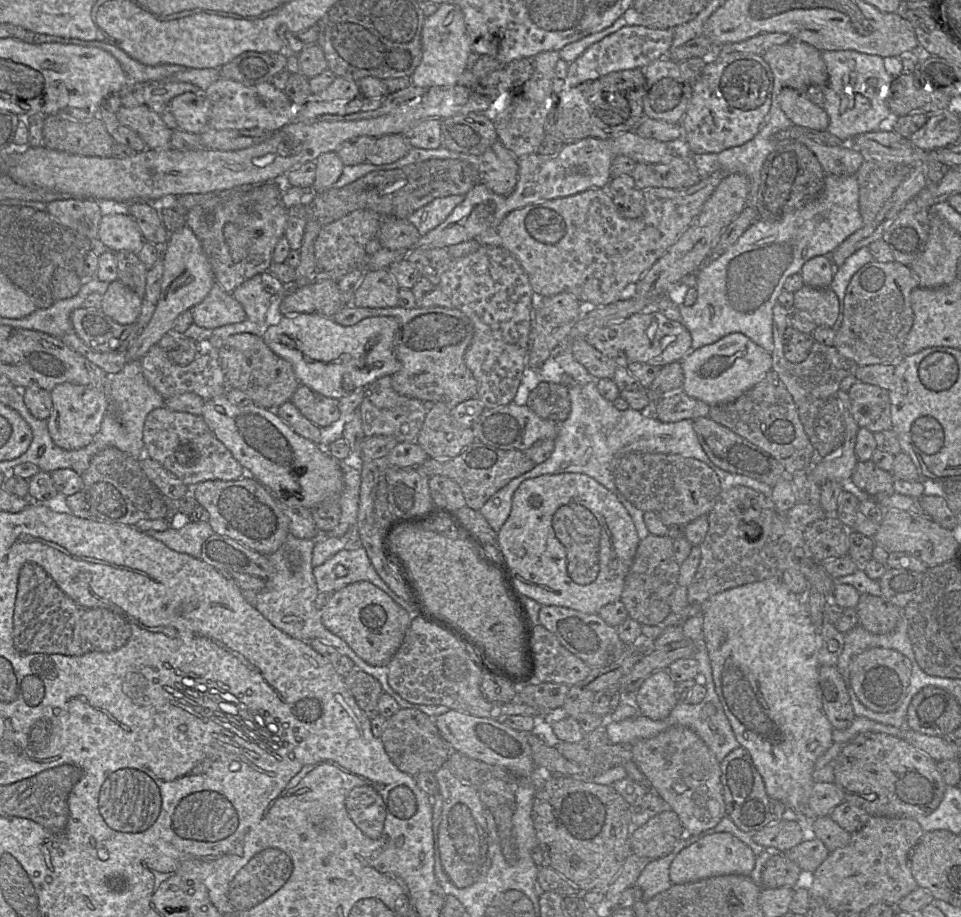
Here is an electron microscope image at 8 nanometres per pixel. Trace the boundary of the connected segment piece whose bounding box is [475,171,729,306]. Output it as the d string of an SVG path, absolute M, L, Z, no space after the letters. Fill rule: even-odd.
M715 171L697 184L682 189L647 187L642 190L644 214L637 219L622 217L606 188L533 203L510 212L500 224L475 240L511 253L525 271L535 294L548 297L568 292L580 302L605 306L631 291L690 226L727 175Z

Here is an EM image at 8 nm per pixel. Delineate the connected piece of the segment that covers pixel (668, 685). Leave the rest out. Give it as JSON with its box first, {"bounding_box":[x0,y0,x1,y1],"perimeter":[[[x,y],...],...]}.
{"bounding_box":[635,669,680,720],"perimeter":[[[667,669],[654,672],[635,694],[639,713],[652,720],[667,718],[680,701],[676,685]]]}

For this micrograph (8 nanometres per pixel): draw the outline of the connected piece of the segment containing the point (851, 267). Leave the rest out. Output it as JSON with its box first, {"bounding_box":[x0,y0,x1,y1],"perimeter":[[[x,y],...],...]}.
{"bounding_box":[829,247,873,332],"perimeter":[[[862,247],[848,257],[840,267],[835,268],[834,277],[829,287],[839,300],[839,315],[832,327],[836,332],[840,329],[844,319],[844,297],[851,278],[860,268],[873,260],[869,247]]]}

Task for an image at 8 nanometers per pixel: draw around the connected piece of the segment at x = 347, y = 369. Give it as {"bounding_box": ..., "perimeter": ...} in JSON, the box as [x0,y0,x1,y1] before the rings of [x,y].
{"bounding_box":[262,313,400,400],"perimeter":[[[290,313],[268,321],[262,329],[262,338],[267,346],[279,357],[288,361],[294,370],[300,385],[307,386],[313,391],[339,400],[349,395],[342,387],[344,375],[350,375],[354,390],[367,387],[369,384],[384,376],[392,376],[400,369],[400,363],[394,352],[394,337],[398,329],[398,321],[391,316],[369,317],[353,326],[342,326],[333,317],[320,314]]]}

